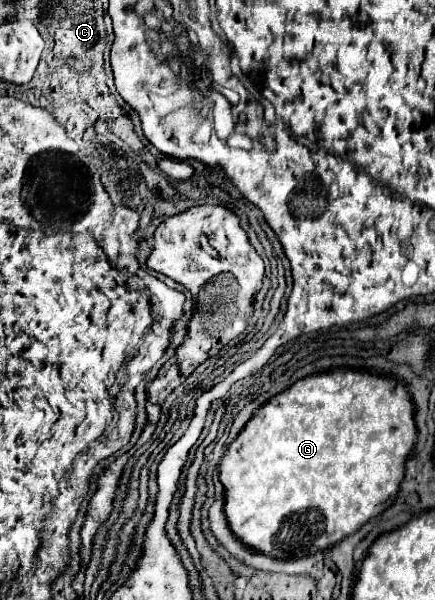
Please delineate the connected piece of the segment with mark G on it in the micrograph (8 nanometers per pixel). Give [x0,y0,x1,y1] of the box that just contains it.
[219,371,417,559]

